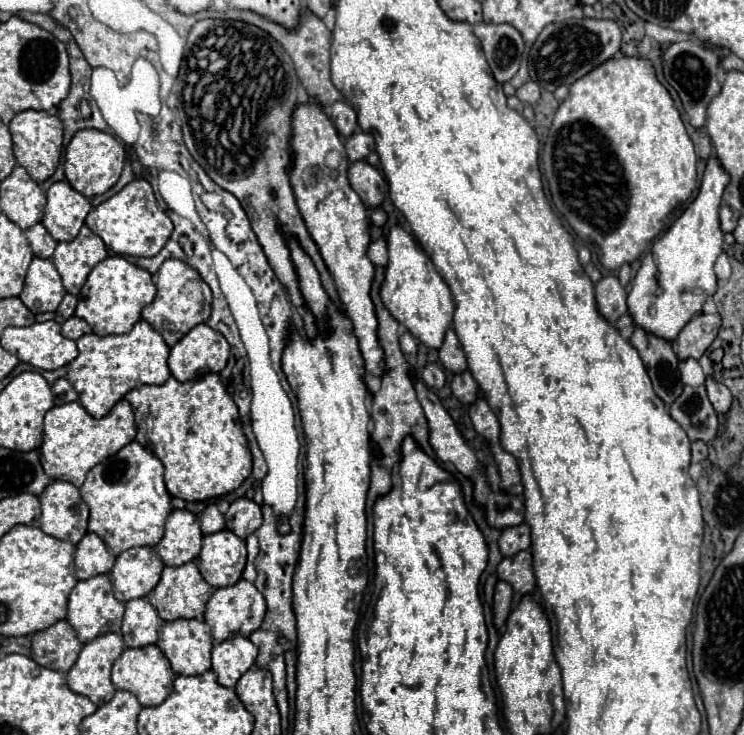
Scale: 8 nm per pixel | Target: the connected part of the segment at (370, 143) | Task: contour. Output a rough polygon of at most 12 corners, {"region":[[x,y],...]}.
{"region":[[367,132],[345,140],[351,162],[365,160],[375,140]]}

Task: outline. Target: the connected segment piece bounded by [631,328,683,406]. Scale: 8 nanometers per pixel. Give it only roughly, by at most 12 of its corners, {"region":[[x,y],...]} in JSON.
{"region":[[635,328],[655,394],[671,406],[683,392],[679,360],[663,338]]}

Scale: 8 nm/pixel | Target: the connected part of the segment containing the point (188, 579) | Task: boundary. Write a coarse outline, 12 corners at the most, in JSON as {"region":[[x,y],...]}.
{"region":[[197,564],[165,566],[147,600],[167,622],[201,620],[213,588]]}

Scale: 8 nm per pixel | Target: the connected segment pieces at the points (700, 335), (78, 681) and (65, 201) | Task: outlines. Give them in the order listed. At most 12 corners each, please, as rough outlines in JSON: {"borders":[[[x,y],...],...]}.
{"borders":[[[719,314],[691,318],[677,336],[677,356],[699,360],[715,340]],[[121,634],[85,644],[67,674],[75,694],[95,706],[115,694],[111,666],[123,654]],[[67,180],[47,190],[41,224],[57,242],[73,240],[89,200]]]}

